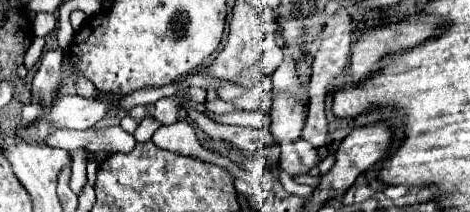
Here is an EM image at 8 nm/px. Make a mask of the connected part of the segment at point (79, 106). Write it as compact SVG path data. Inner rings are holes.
M75 93L61 95L49 111L45 111L33 125L17 127L17 135L23 141L43 143L57 129L89 129L109 113L111 101L105 97L85 99Z

